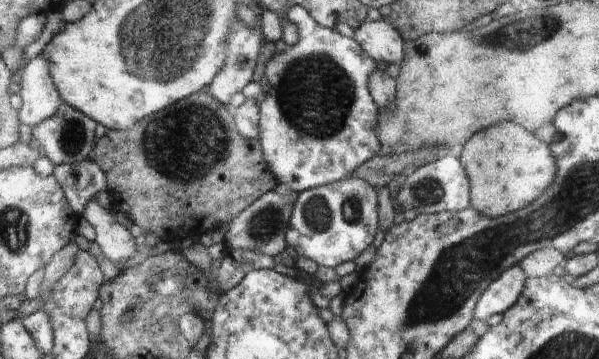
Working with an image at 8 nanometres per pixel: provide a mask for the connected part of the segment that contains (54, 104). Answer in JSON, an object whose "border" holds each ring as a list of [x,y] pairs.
{"border":[[[41,54],[31,60],[17,77],[23,99],[18,118],[22,124],[35,127],[52,118],[63,103],[53,83],[48,60]]]}

